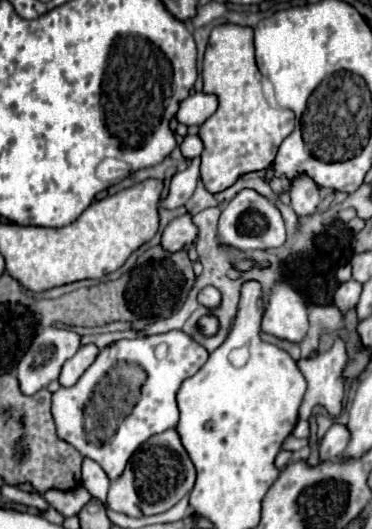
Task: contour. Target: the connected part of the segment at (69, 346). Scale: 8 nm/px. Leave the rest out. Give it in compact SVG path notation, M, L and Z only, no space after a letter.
M46 327L38 329L30 349L24 353L24 357L18 363L18 381L24 395L34 395L36 391L44 389L50 381L58 379L62 365L78 351L80 337L70 329L58 329L58 327Z

